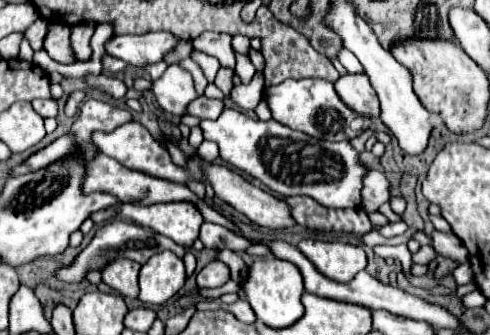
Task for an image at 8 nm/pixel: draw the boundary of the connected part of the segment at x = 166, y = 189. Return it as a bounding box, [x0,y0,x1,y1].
[84,154,242,236]

